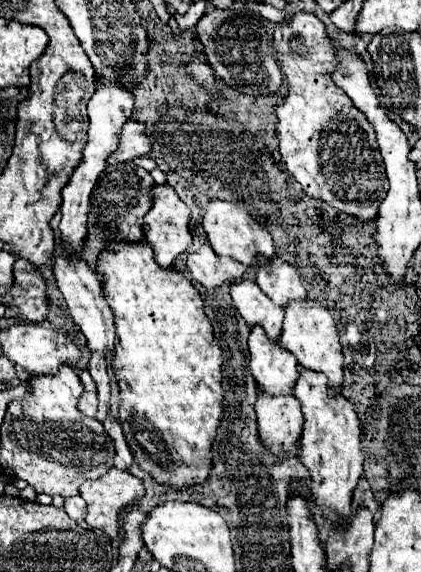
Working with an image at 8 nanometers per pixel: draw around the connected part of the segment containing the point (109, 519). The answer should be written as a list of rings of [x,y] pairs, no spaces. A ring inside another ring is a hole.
[[[112,467],[106,475],[98,477],[98,479],[90,479],[84,485],[80,485],[80,497],[86,501],[86,523],[92,529],[100,529],[106,535],[110,535],[112,539],[120,535],[120,523],[118,523],[118,515],[120,511],[134,499],[140,499],[144,495],[144,485],[140,483],[138,477],[130,475],[128,471],[120,471],[116,467]]]

